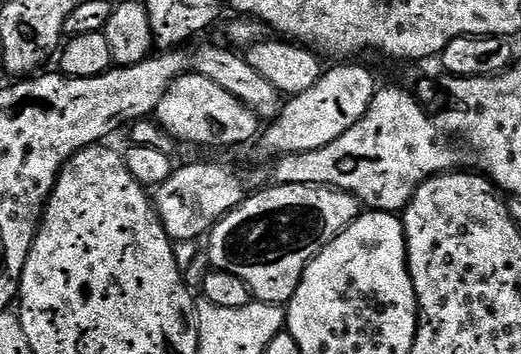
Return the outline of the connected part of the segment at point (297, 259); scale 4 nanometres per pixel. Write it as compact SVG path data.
M270 185L265 188L251 197L249 194L210 230L210 264L216 269L227 269L232 275L240 275L240 279L250 285L250 292L257 300L285 306L292 299L308 263L312 263L332 239L339 237L356 220L360 203L351 193L328 185Z

